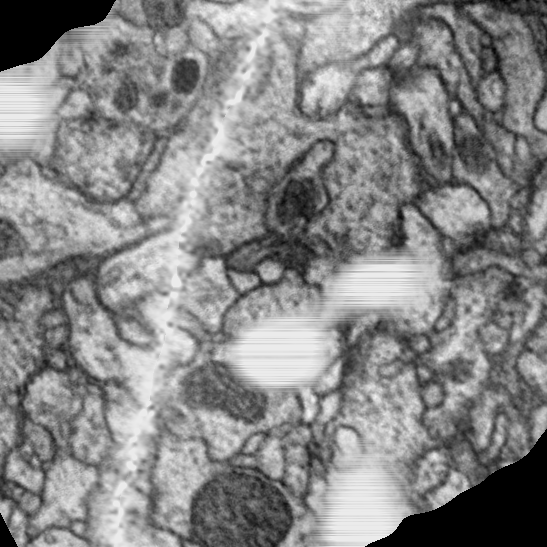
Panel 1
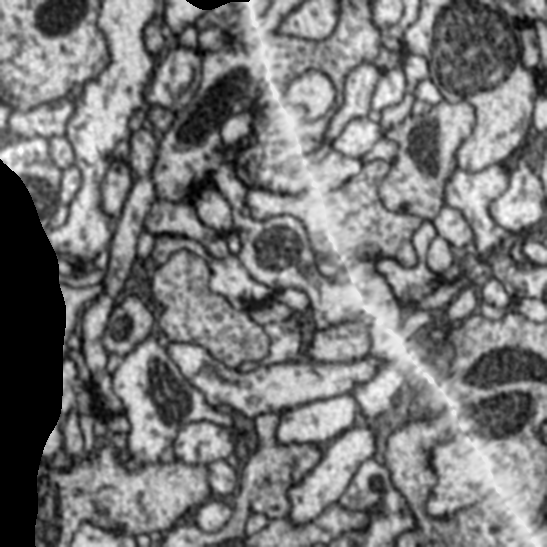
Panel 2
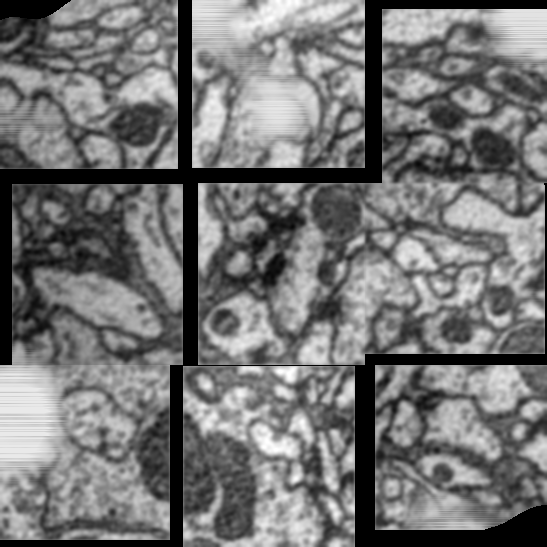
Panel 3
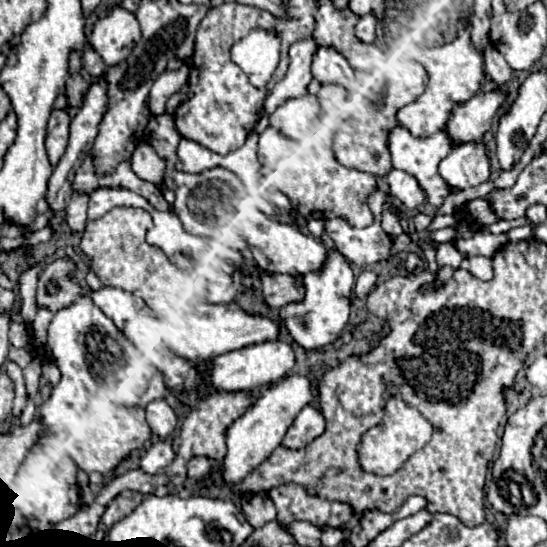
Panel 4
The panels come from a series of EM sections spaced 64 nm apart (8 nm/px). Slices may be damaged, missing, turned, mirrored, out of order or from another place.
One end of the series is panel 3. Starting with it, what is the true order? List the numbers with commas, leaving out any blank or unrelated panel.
3, 4, 2, 1

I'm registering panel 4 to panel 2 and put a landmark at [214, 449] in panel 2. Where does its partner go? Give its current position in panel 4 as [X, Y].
[156, 390]

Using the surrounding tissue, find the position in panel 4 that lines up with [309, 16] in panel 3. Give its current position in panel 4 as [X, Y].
[31, 181]

